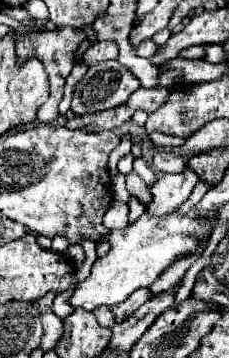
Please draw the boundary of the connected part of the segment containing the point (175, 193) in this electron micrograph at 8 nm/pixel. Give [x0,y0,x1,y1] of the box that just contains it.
[148,167,198,215]

